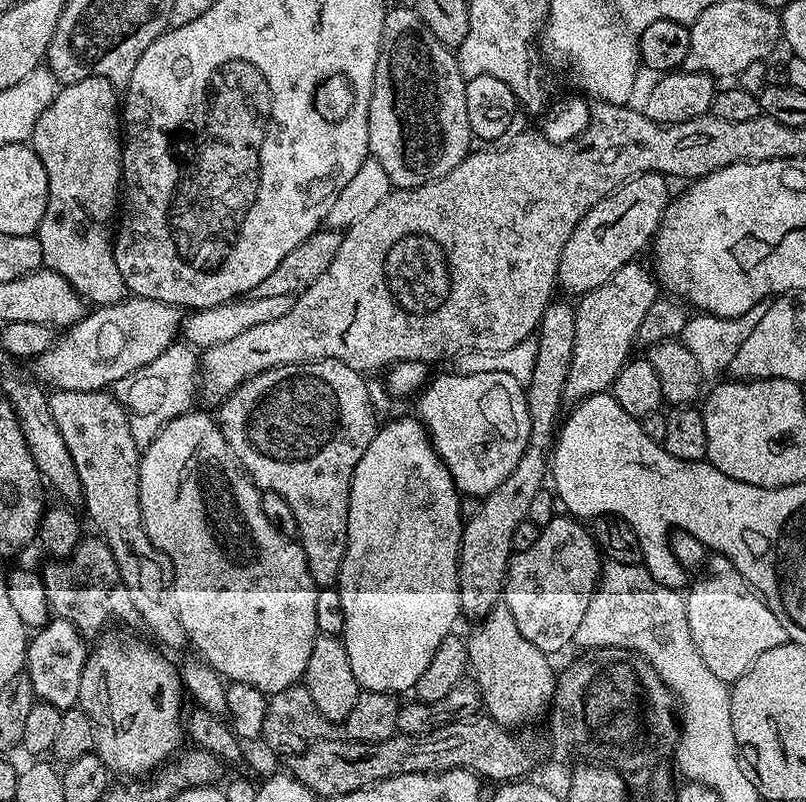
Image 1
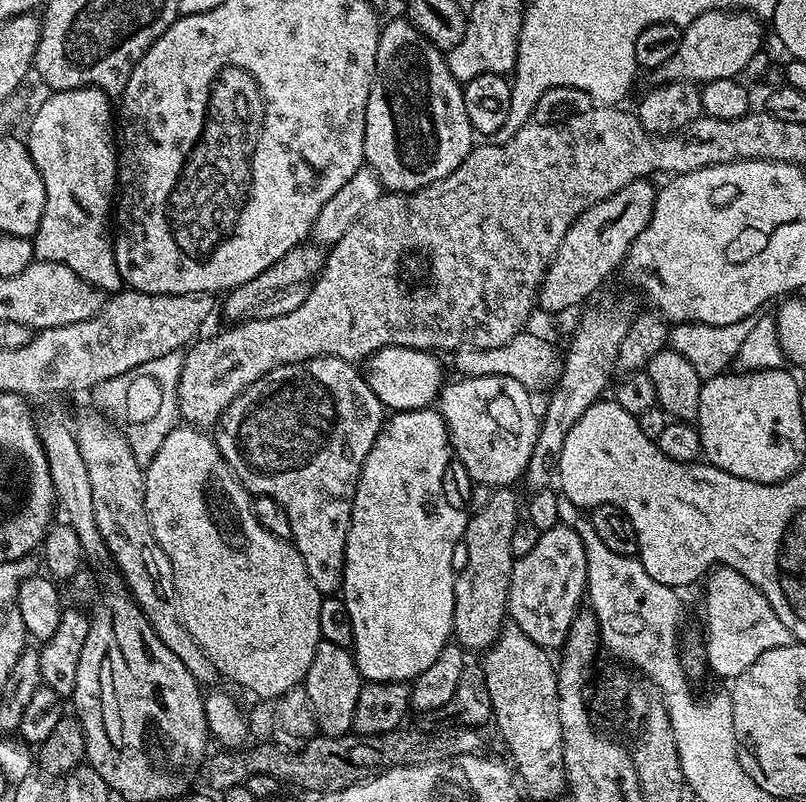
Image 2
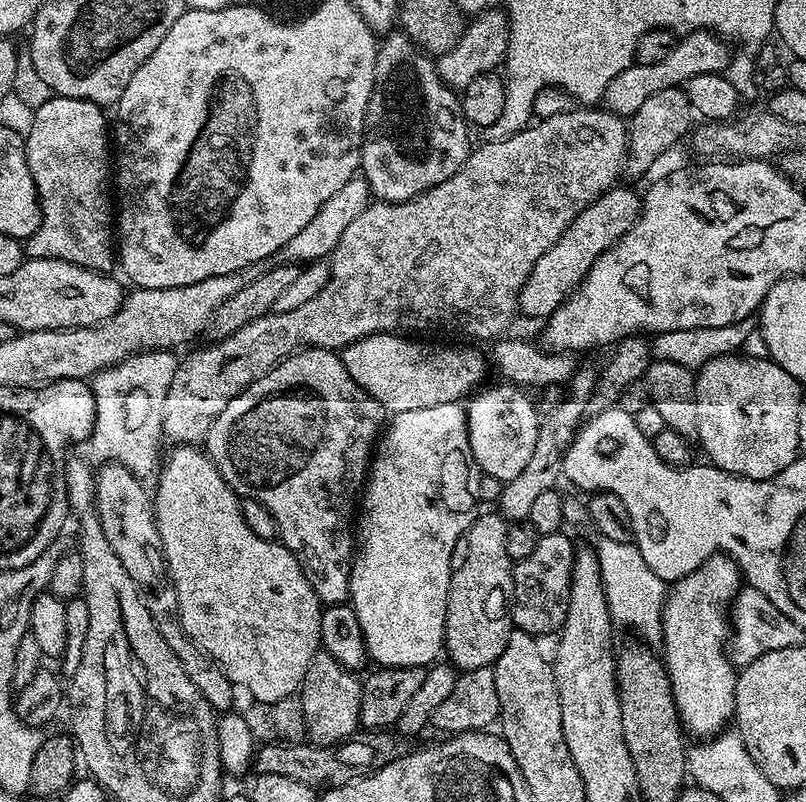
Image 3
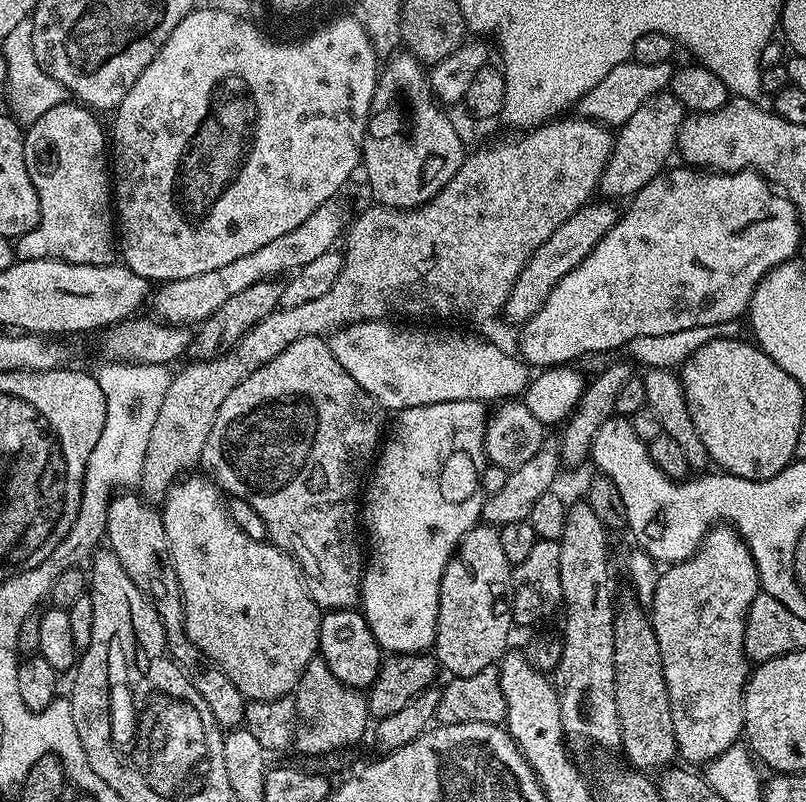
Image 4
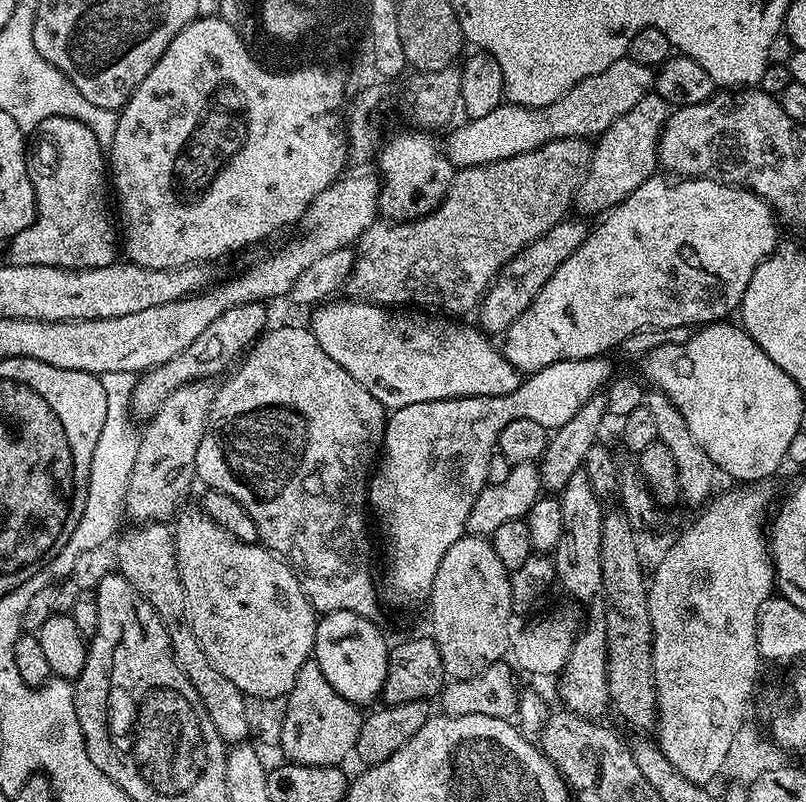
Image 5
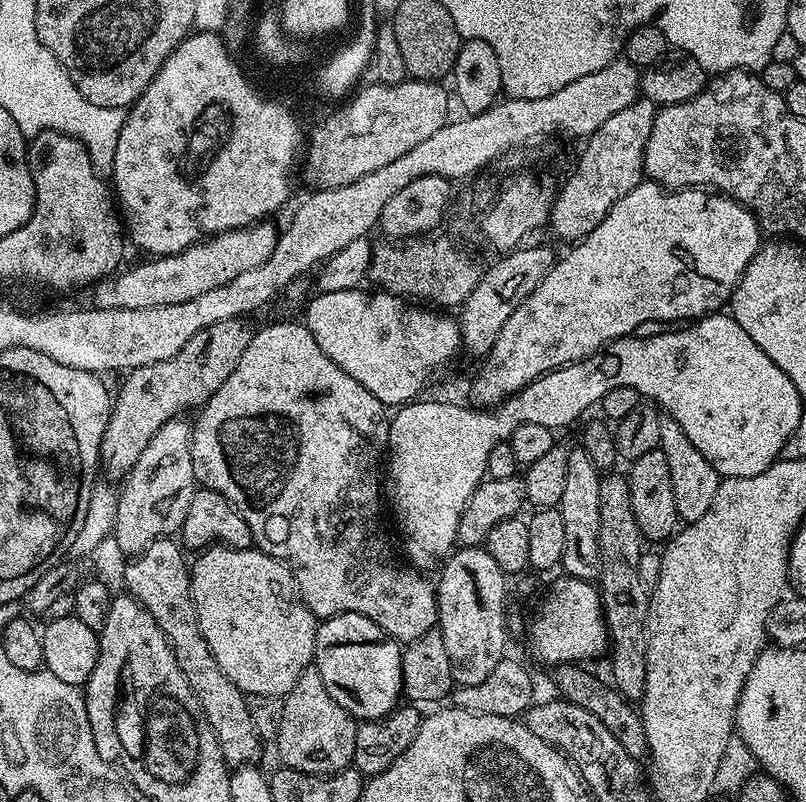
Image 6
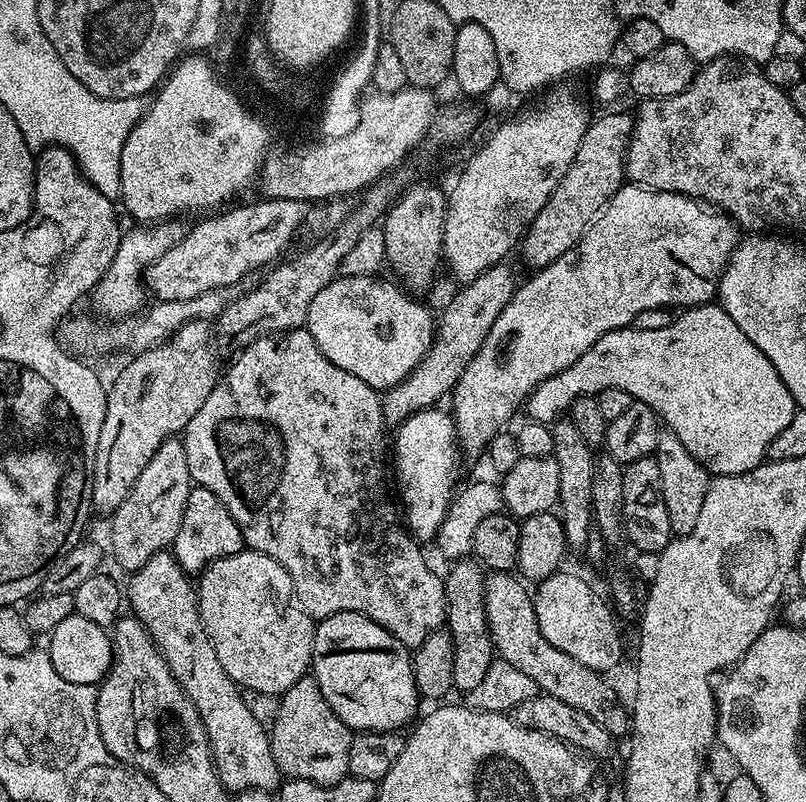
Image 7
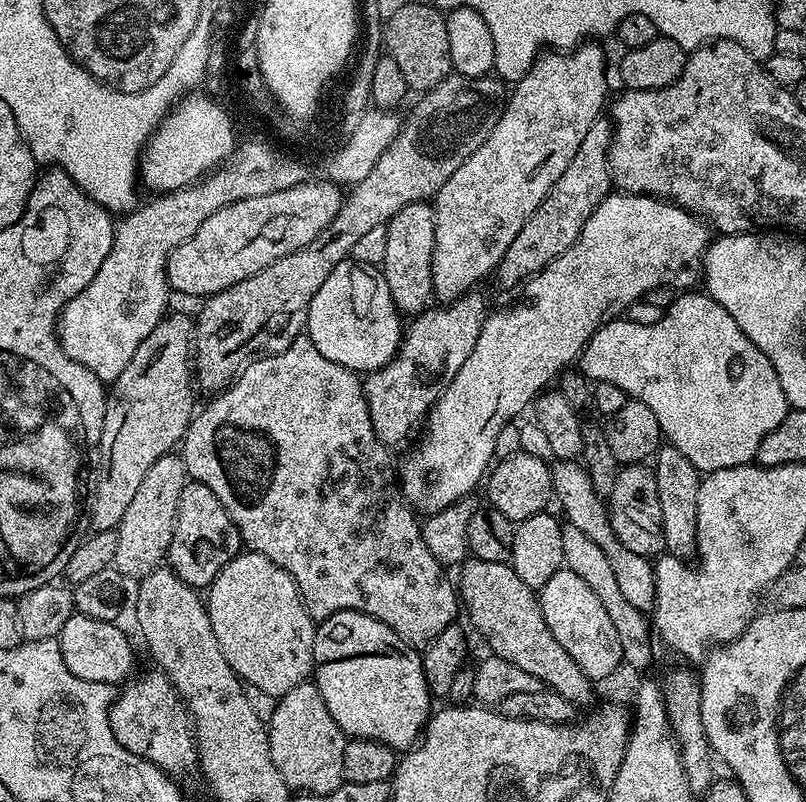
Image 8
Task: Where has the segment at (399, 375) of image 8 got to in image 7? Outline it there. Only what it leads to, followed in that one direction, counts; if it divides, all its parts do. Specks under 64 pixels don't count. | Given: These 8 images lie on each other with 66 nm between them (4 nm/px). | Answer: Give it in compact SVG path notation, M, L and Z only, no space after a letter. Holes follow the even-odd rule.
M508 262L495 264L487 268L471 284L463 285L460 293L444 308L444 313L438 316L434 328L432 349L414 366L412 373L400 384L395 384L383 393L384 422L388 426L399 426L406 418L415 412L423 412L426 408L439 405L440 399L447 397L462 378L462 370L470 366L474 354L486 342L486 334L490 334L490 326L494 326L494 318L502 314L506 302L516 293L518 279L516 272Z

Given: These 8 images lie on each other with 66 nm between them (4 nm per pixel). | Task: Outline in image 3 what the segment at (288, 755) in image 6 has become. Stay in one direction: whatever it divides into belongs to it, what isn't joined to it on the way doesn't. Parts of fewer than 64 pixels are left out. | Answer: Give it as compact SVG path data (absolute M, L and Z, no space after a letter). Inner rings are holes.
M321 650L310 658L310 666L306 666L306 674L300 683L298 699L304 715L304 731L311 743L339 746L357 735L361 683L361 677L355 671L344 668L334 654Z

